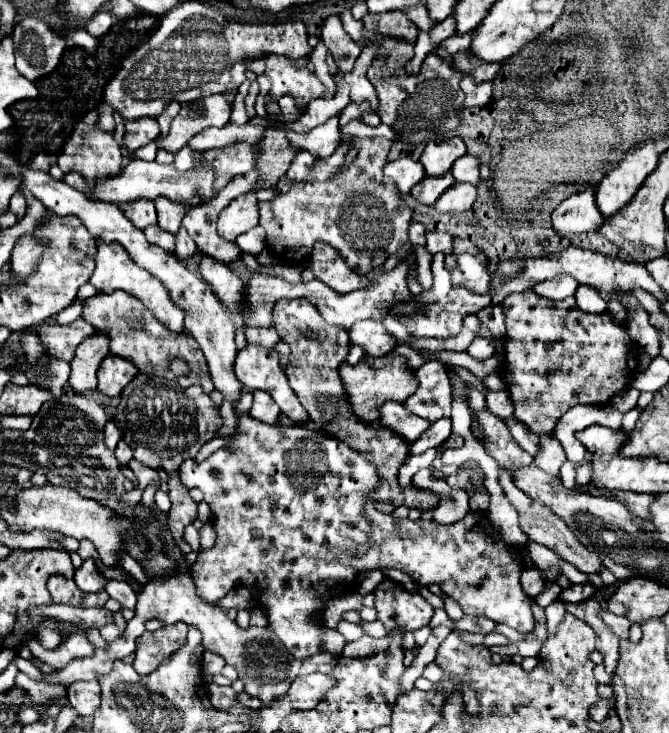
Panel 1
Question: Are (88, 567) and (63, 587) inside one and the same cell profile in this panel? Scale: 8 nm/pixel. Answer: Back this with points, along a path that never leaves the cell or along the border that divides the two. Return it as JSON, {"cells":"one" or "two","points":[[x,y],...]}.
{"cells":"two","points":[[72,579],[75,581],[75,584],[81,590],[83,590],[83,592],[95,593],[99,592],[99,590],[104,589]]}

